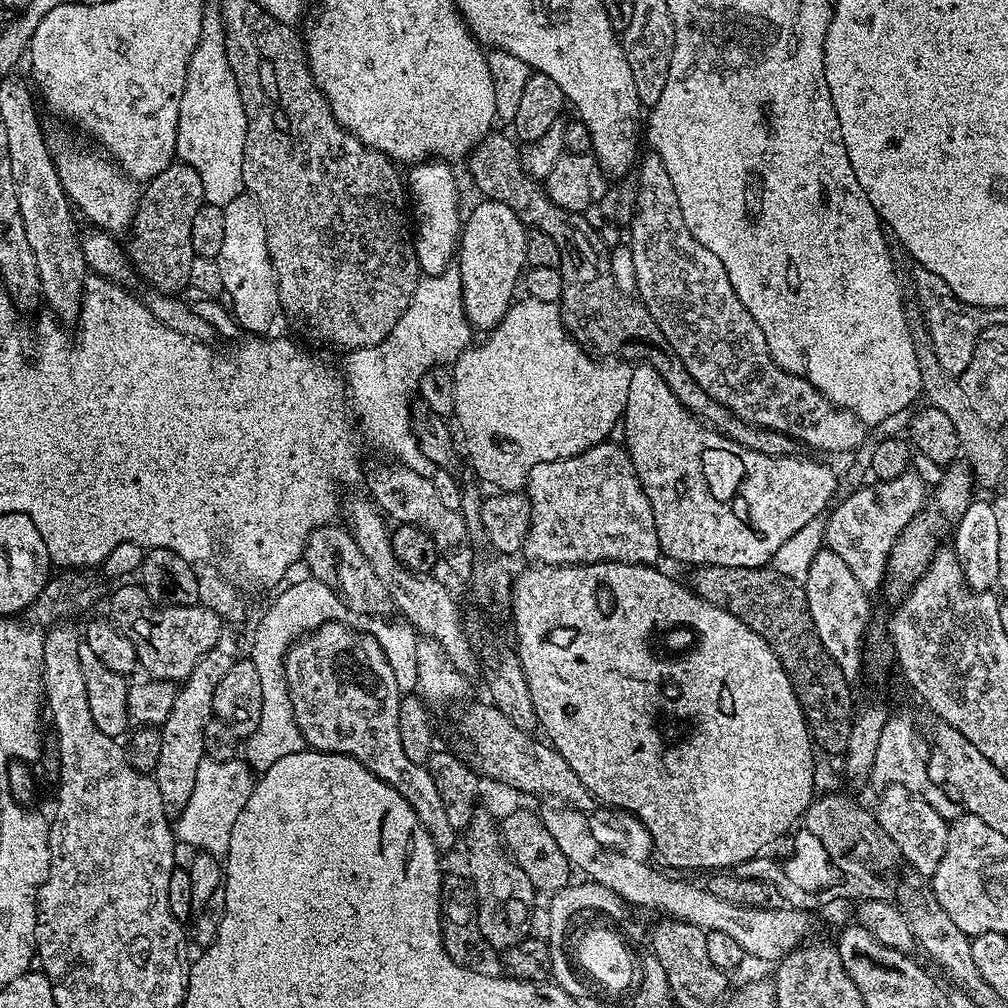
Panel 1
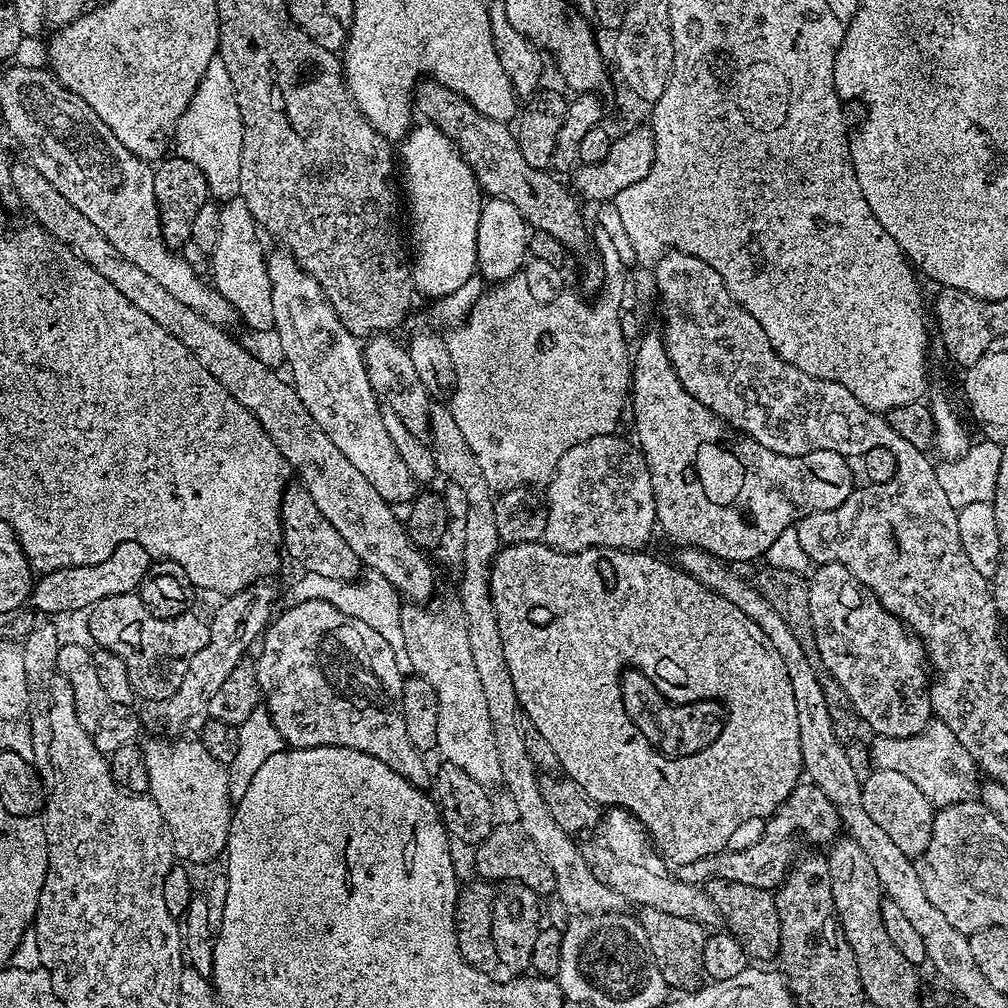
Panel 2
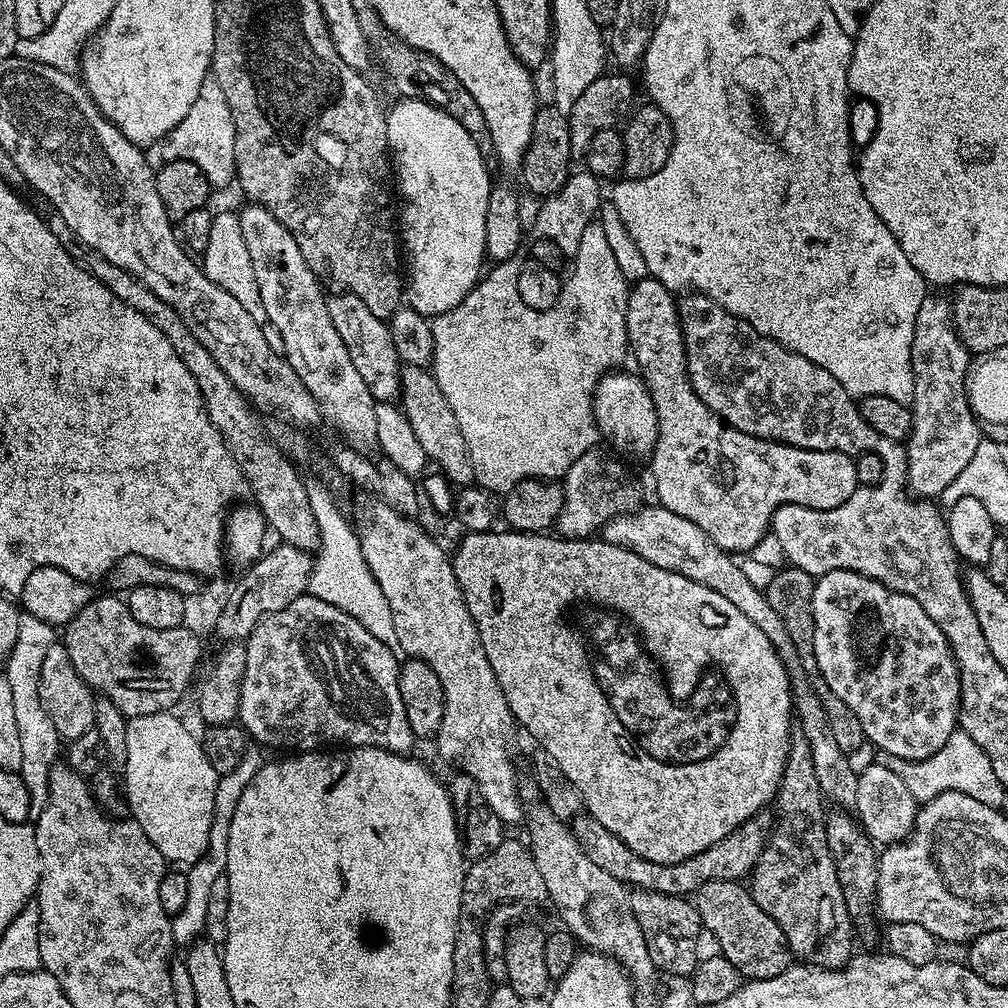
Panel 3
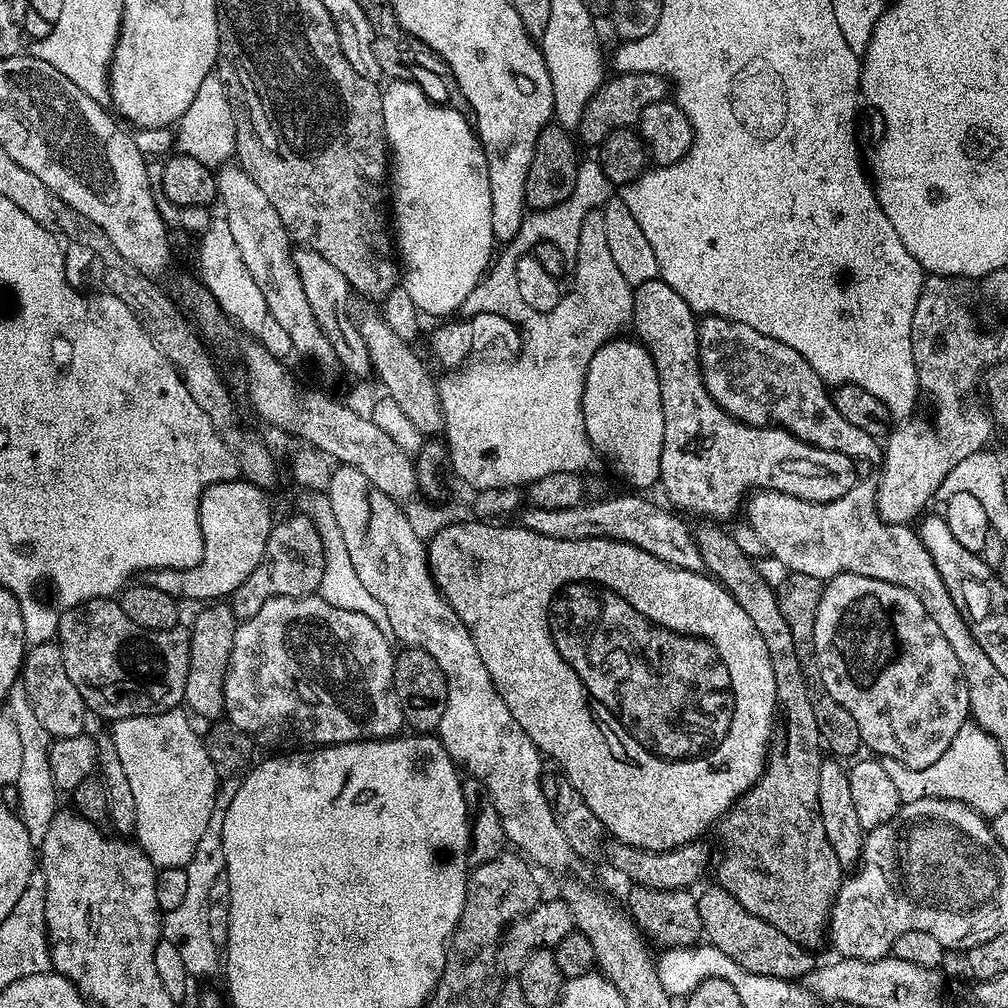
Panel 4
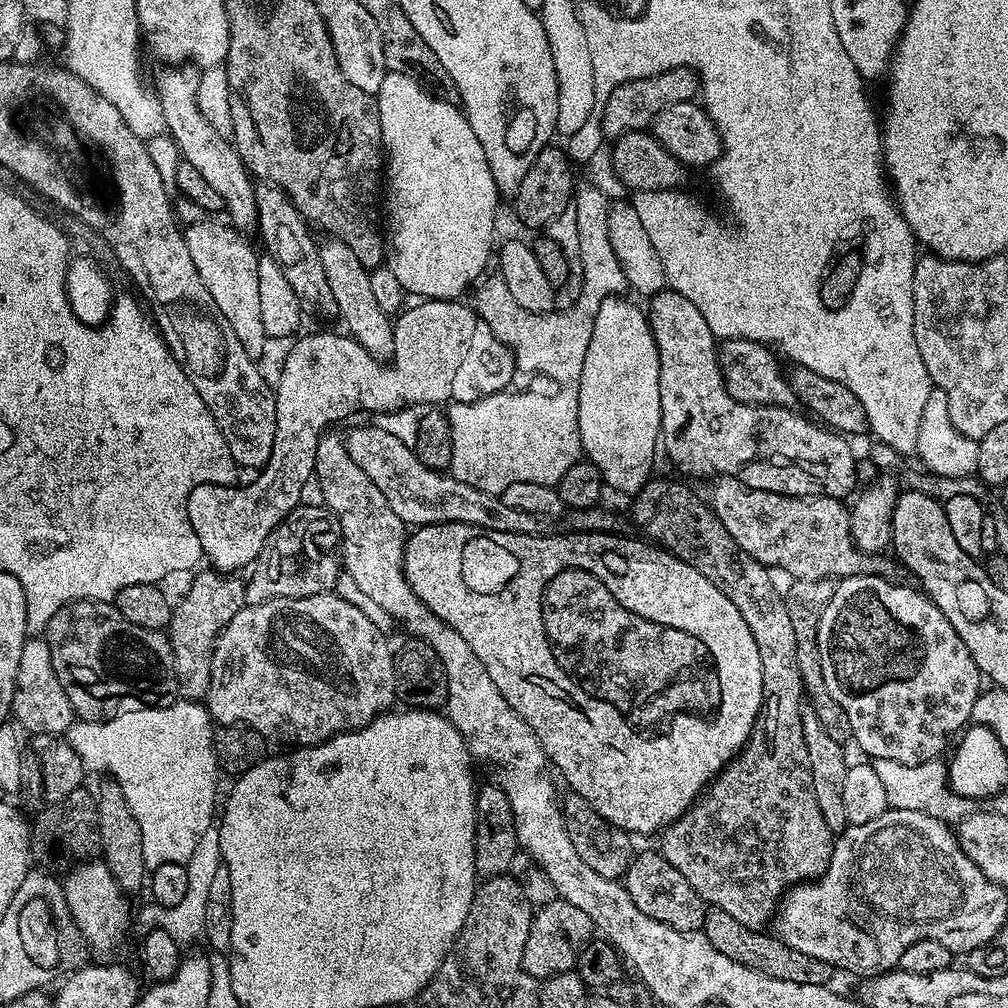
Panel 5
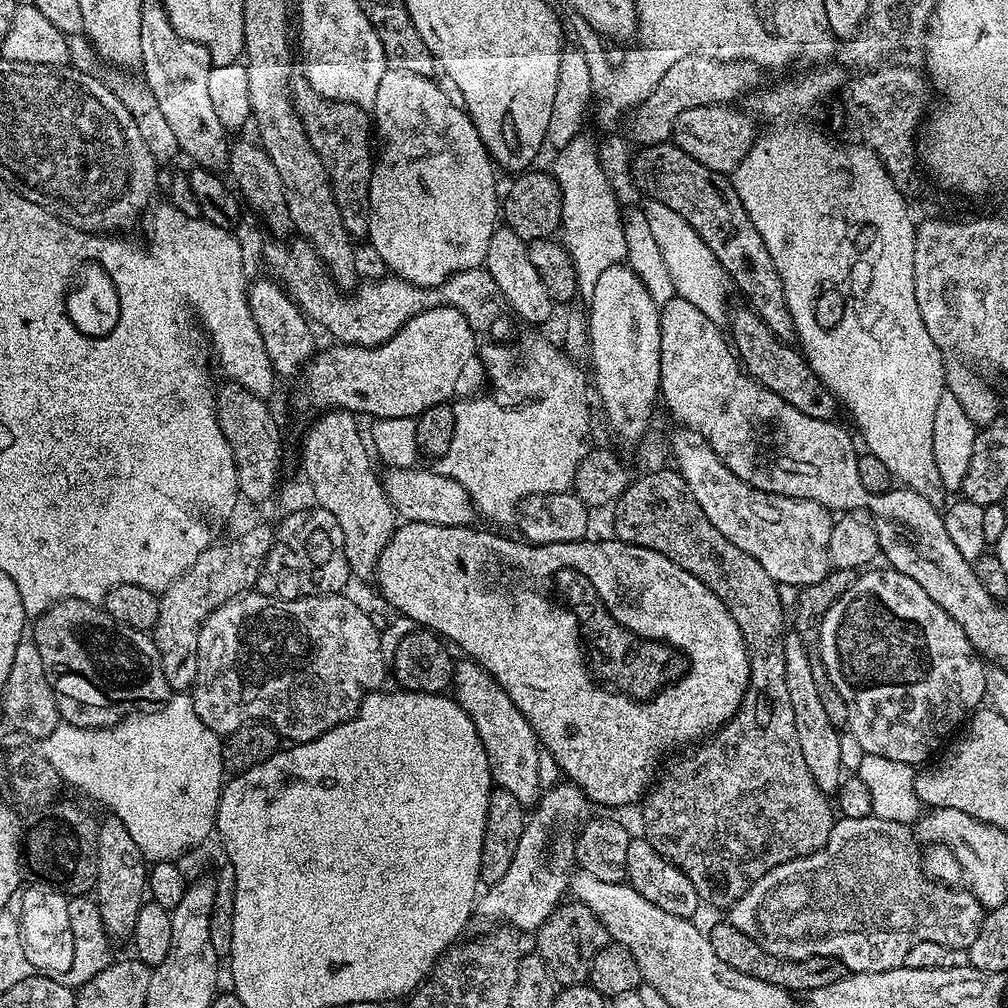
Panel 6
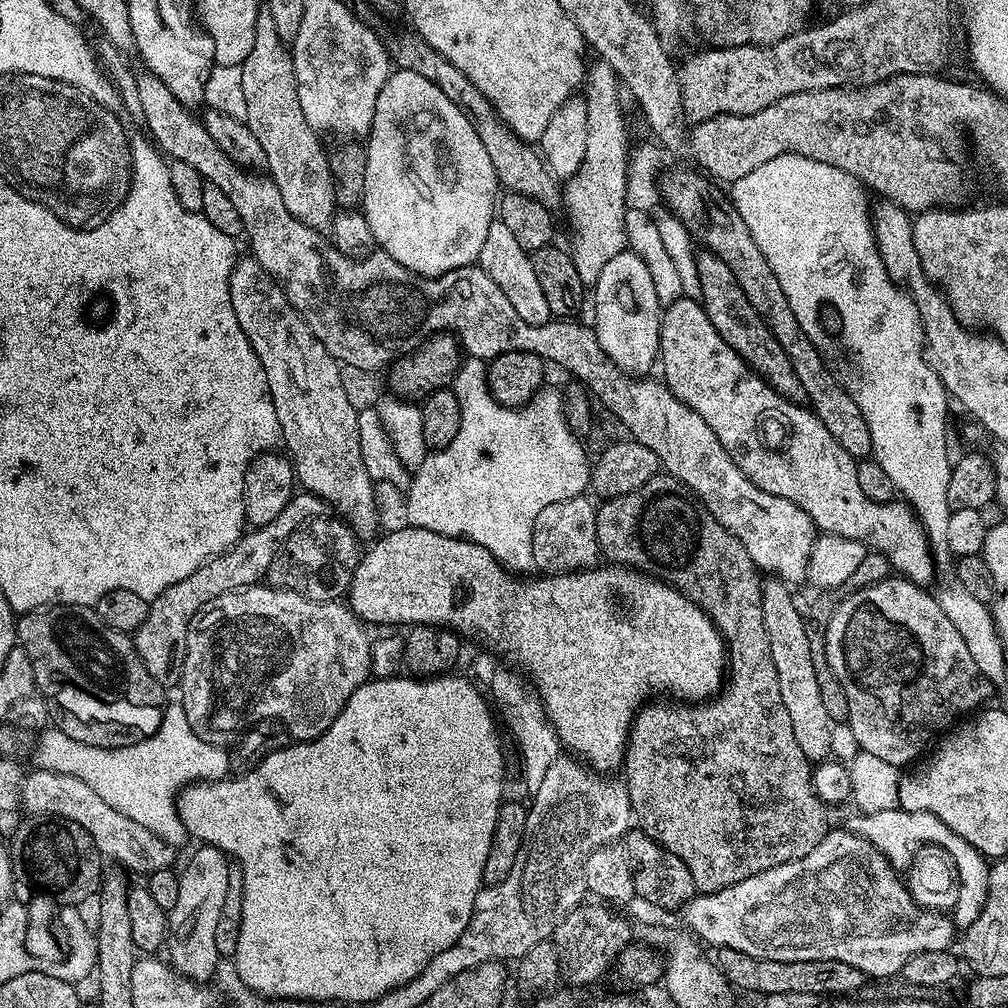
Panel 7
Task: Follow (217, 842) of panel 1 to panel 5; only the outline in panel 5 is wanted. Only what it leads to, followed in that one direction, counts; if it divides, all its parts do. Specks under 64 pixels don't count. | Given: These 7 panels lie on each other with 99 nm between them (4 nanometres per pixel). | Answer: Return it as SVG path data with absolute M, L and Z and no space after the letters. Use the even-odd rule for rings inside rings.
M183 698L177 699L174 704L163 706L132 706L129 712L124 711L117 711L115 716L109 716L106 720L80 720L73 723L72 727L66 733L66 741L77 752L78 758L81 759L85 769L105 768L109 772L107 775L121 787L123 794L125 794L126 802L129 803L129 808L134 814L134 818L138 820L139 829L142 834L142 856L145 858L146 868L151 870L158 866L166 866L166 862L185 865L190 858L190 854L194 854L194 846L198 846L202 834L206 834L206 830L213 827L214 817L218 812L218 800L216 804L218 765L216 763L216 750L212 747L212 738L214 735L212 715L209 714L207 707L203 703Z

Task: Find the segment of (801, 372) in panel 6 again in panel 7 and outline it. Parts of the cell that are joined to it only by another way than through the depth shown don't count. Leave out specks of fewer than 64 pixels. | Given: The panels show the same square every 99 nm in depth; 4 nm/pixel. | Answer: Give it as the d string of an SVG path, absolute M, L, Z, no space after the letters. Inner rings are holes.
M707 250L696 252L696 277L700 287L699 299L704 306L704 313L710 318L710 326L722 334L722 342L734 350L743 360L753 368L766 383L782 398L793 404L803 405L806 401L806 390L802 390L802 382L798 382L798 374L794 374L794 366L790 366L790 358L786 358L786 350L778 346L778 338L770 334L770 326L762 322L758 310L750 306L742 286L738 286L738 278L718 258L718 254Z

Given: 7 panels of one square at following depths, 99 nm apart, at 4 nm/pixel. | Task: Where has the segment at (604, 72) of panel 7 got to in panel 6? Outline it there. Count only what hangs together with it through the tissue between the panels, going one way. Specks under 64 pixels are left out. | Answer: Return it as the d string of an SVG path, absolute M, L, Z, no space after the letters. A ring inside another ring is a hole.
M576 136L565 148L559 149L550 171L560 184L562 194L559 227L562 243L572 256L577 276L594 278L602 274L602 270L610 270L610 266L625 263L628 255L622 205L616 200L615 191L600 165L597 141L586 137Z

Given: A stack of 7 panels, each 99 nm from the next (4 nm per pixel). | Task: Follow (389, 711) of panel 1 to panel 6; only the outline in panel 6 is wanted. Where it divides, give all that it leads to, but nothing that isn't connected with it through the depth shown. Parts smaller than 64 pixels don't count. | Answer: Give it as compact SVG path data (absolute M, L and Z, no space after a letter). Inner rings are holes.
M253 590L244 593L243 596L235 596L230 602L226 602L222 606L215 608L215 610L212 611L212 613L210 613L206 618L206 622L201 624L200 633L198 634L198 646L196 647L196 661L198 662L198 670L196 671L196 680L190 689L190 695L192 701L194 702L194 714L198 714L198 718L202 718L202 722L206 725L206 727L208 727L210 731L217 734L227 734L229 732L233 732L249 722L263 722L270 724L276 729L277 732L280 733L281 737L283 737L285 741L291 742L292 744L305 744L306 742L310 742L314 738L318 738L322 734L326 734L330 730L334 730L334 726L345 724L347 720L351 720L352 717L356 715L356 711L362 706L364 699L366 699L371 692L383 689L385 687L384 672L386 676L386 648L384 652L383 646L380 645L382 632L374 626L371 615L369 615L367 611L364 613L354 601L347 600L346 597L347 595L344 594L333 594L331 596L303 596L297 600L277 600L274 596L264 596L261 594L261 592Z

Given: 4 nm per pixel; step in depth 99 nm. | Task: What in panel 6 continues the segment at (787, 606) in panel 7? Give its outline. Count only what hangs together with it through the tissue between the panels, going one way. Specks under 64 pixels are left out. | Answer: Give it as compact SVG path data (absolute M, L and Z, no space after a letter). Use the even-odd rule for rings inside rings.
M795 634L784 637L784 657L786 691L790 693L790 706L794 706L794 730L798 730L798 746L802 749L802 758L806 758L806 766L810 774L814 774L817 786L825 794L835 794L840 790L840 767L844 764L844 748L840 745L841 729L834 727L822 706L818 685L815 684L814 674L810 671L810 658L806 654L804 643Z

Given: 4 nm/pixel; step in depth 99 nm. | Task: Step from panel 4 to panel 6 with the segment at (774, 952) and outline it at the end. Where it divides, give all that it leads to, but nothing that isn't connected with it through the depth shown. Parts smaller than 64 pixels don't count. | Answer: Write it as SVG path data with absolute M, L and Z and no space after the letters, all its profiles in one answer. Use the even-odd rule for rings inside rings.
M731 923L716 924L712 929L707 929L706 935L710 946L714 946L714 954L726 962L726 966L734 966L742 974L750 974L750 978L758 978L762 982L770 982L770 986L784 988L793 994L810 994L814 990L822 990L822 986L831 986L833 982L838 982L846 975L846 969L838 958L829 956L815 956L805 960L787 960L778 958L774 954L764 952L762 946L750 938L746 938L732 927Z

